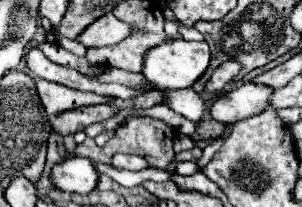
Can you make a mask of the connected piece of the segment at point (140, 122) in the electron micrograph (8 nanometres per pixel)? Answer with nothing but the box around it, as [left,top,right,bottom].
[65,117,177,169]

